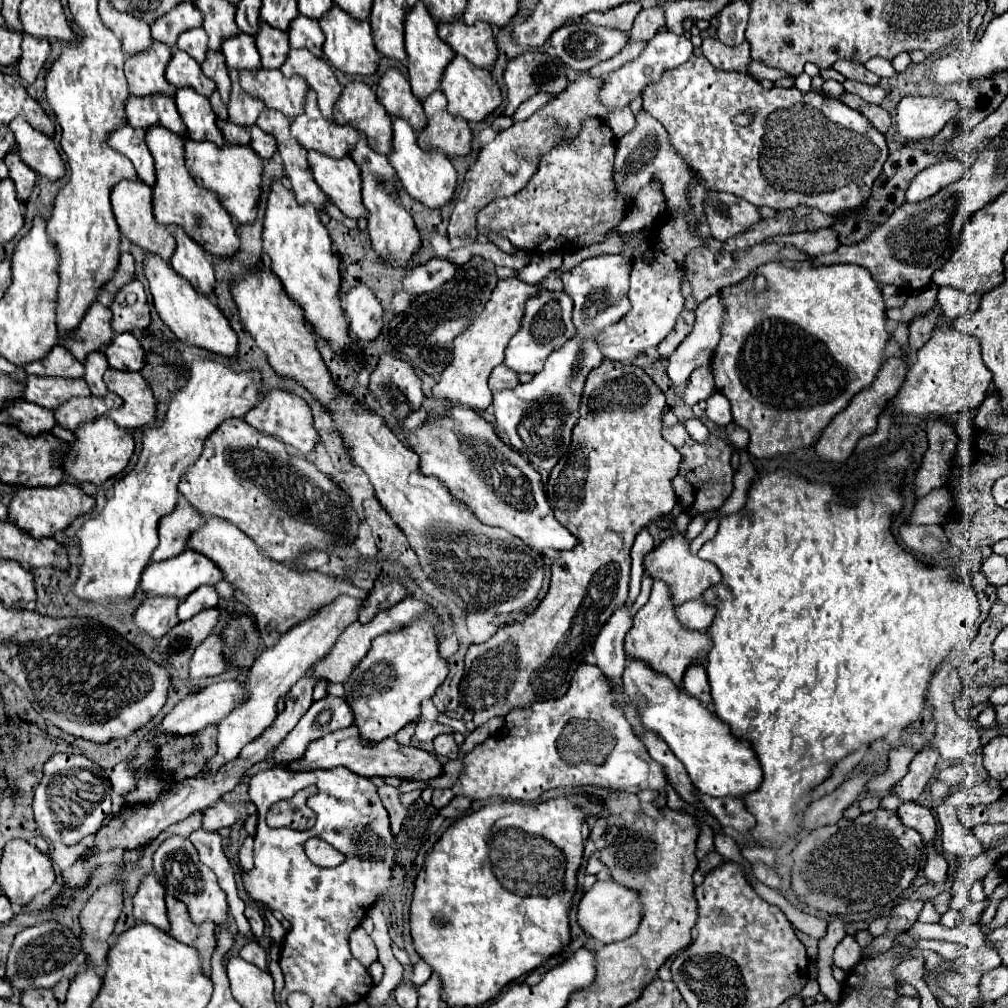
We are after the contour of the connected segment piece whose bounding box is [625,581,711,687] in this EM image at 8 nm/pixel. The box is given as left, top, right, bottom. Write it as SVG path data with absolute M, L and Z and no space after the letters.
M665 581L653 583L649 601L637 611L633 619L633 627L627 631L627 637L625 637L625 651L629 657L647 661L655 671L665 673L679 687L681 687L685 669L699 657L705 657L709 651L709 645L711 645L711 635L707 631L689 629L677 619L677 605L673 603L669 585Z

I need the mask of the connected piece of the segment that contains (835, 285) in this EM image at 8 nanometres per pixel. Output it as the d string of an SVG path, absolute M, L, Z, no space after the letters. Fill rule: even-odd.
M771 261L771 263L761 265L755 273L759 273L767 279L769 287L767 287L765 293L755 295L751 291L751 281L749 279L745 279L745 283L741 283L741 285L731 285L731 287L723 289L725 303L727 303L727 315L723 319L721 341L719 341L719 345L715 349L715 355L713 355L713 375L715 375L717 391L723 393L731 401L733 421L749 433L749 445L747 445L749 453L757 459L775 459L779 455L787 455L787 453L793 453L797 449L811 447L815 435L819 431L823 431L829 425L829 421L839 411L843 411L847 407L851 397L873 383L873 379L879 373L879 369L883 365L883 359L885 359L885 347L889 343L889 333L885 329L885 319L887 317L885 317L885 303L883 303L881 289L871 279L871 273L863 267L849 265L849 263L839 263L839 265L829 265L829 267L811 267L807 263Z

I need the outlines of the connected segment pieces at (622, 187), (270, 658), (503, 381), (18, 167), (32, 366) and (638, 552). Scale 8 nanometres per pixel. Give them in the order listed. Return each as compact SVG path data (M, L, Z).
M639 111L637 115L637 125L631 133L623 135L617 143L617 153L615 153L615 165L613 165L613 181L615 181L615 193L627 201L633 201L637 197L637 193L644 188L653 178L659 179L663 183L664 197L667 203L667 213L669 211L683 211L689 215L689 204L683 199L683 191L687 187L687 183L691 181L691 171L687 169L687 165L683 165L683 159L679 155L675 155L675 151L671 149L671 145L667 143L667 131L663 129L663 125L653 119L649 113Z
M341 595L333 603L323 605L321 609L317 609L313 615L309 615L299 625L291 627L279 639L277 645L273 645L269 649L263 649L257 655L253 667L247 671L247 683L249 683L249 689L251 689L251 699L247 703L239 705L237 709L233 709L219 723L219 735L217 735L219 751L211 761L207 761L205 773L215 773L221 765L233 761L247 743L251 743L257 735L261 735L275 721L277 699L283 697L291 689L291 685L295 685L303 677L303 673L309 669L311 663L315 663L317 659L321 659L323 655L329 653L329 649L337 641L339 633L343 633L343 629L347 625L357 621L361 605L363 605L361 599L345 599Z
M505 365L495 367L495 371L489 375L489 389L511 389L515 385L519 385L517 375Z
M17 151L7 153L3 161L5 161L7 169L9 169L9 177L11 177L13 183L15 183L17 197L19 197L21 201L27 201L27 197L31 195L33 185L37 183L37 175L33 173L31 167L27 167L27 165L23 163L23 159L19 157Z
M55 345L47 357L35 361L35 363L27 363L23 365L25 373L33 373L33 375L55 375L55 377L83 377L85 369L83 365L71 355L67 353L61 345Z
M641 529L641 531L637 533L637 539L635 539L633 547L631 547L631 569L629 595L626 600L627 605L632 605L640 593L641 580L643 577L643 561L645 561L645 555L647 555L653 547L655 547L653 537L649 535L647 529Z

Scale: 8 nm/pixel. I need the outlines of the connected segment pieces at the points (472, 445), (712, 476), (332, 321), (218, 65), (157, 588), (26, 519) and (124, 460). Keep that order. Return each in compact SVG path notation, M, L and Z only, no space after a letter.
M455 407L447 415L421 425L415 435L409 435L405 427L403 433L421 457L421 471L441 479L457 501L473 509L481 523L507 529L535 551L569 551L579 545L579 539L553 517L539 473L519 453L505 445L495 435L493 425L475 411Z
M677 423L675 427L663 427L663 437L677 447L677 451L683 455L679 475L673 479L673 487L677 493L679 503L683 505L683 511L695 517L697 513L713 513L717 511L727 497L733 491L733 469L731 469L731 447L723 443L717 437L711 437L709 443L701 445L685 431L683 423Z
M279 179L271 183L267 211L263 221L263 251L271 259L271 271L281 279L285 293L299 303L305 319L317 329L317 333L331 343L335 351L351 347L347 317L339 305L339 259L331 249L331 239L325 225L319 219L319 211L313 205L299 205L295 195L283 187Z
M207 51L205 61L201 63L201 69L207 77L211 77L221 93L221 99L227 103L229 99L229 89L231 89L231 81L227 75L227 65L225 65L225 57L221 51Z
M185 549L181 555L167 559L167 561L159 561L159 563L149 563L143 571L141 577L141 585L139 589L147 595L163 595L163 597L175 597L175 599L185 599L189 593L193 593L197 587L201 585L215 585L221 579L221 571L217 569L217 565L211 565L211 561L191 549Z
M61 483L57 487L17 487L11 503L9 503L9 517L7 521L23 529L33 537L51 537L55 531L63 531L73 523L73 519L81 513L91 511L95 505L93 497L85 495L77 485Z
M107 415L105 417L97 417L89 423L83 423L81 427L77 427L75 431L75 441L71 443L71 447L75 449L75 459L73 463L65 465L65 473L69 477L73 477L75 481L83 479L89 483L103 483L105 479L121 473L125 469L125 465L129 463L135 443L133 437L121 429L119 425L115 425L115 421L111 421Z

